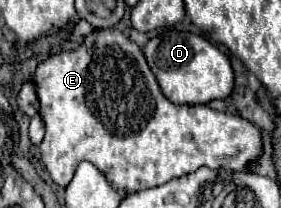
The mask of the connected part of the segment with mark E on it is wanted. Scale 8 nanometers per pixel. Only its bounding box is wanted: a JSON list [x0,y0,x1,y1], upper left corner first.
[35,28,261,192]

